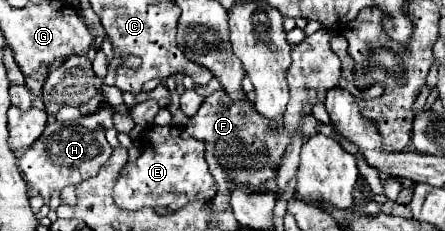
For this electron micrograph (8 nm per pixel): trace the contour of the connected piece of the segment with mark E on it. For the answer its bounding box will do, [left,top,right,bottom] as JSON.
[113,125,217,211]

